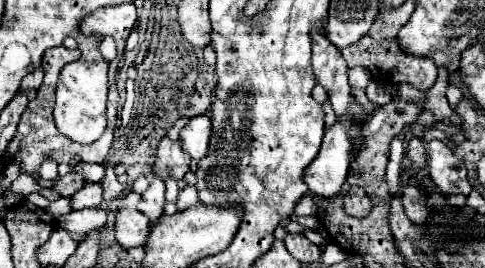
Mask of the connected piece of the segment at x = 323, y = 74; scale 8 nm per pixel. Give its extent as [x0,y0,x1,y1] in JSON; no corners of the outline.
[311,31,353,117]

